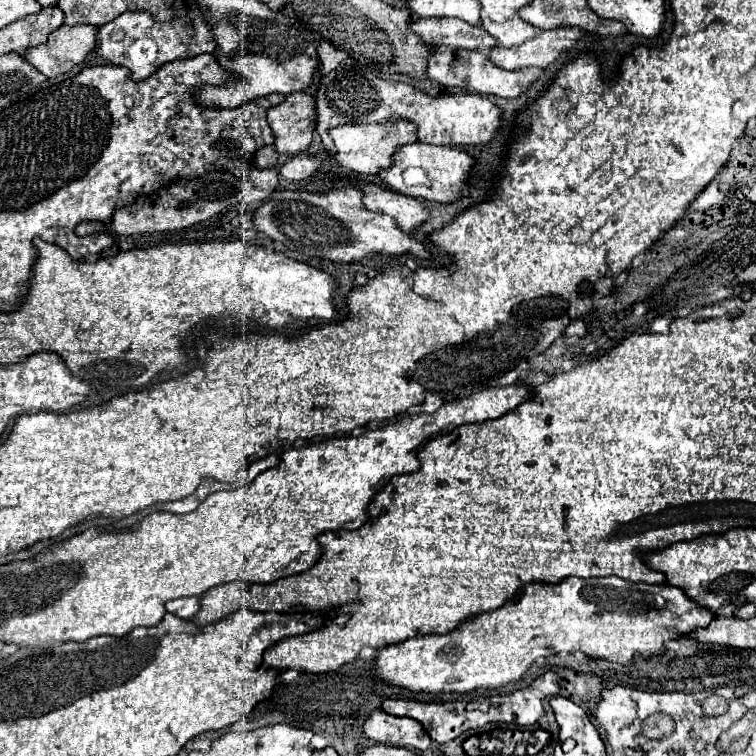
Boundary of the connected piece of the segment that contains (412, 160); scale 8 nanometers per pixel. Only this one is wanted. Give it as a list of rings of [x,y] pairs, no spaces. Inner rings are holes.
[[[416,142],[416,144],[400,146],[392,156],[390,168],[382,168],[378,172],[378,176],[394,192],[416,196],[416,198],[426,198],[426,200],[434,200],[434,202],[452,202],[460,196],[460,190],[464,188],[464,180],[466,180],[472,166],[474,166],[474,158],[470,154],[466,154],[464,150],[450,148],[450,146],[430,146],[430,144]],[[410,166],[414,166],[416,170],[424,170],[426,180],[424,182],[406,180],[404,172],[410,170]]]

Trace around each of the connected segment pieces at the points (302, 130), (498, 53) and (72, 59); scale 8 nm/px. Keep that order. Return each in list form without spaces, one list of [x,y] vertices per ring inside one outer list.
[[[286,94],[284,102],[272,106],[266,118],[274,134],[274,148],[280,154],[294,156],[308,150],[314,134],[314,96]]]
[[[578,26],[542,30],[536,38],[530,38],[516,48],[502,48],[502,46],[490,48],[488,58],[506,70],[524,66],[546,68],[558,58],[560,52],[572,48],[578,38],[582,38],[582,30]]]
[[[60,26],[48,36],[46,44],[28,48],[24,58],[46,78],[66,74],[80,64],[96,46],[94,26]]]

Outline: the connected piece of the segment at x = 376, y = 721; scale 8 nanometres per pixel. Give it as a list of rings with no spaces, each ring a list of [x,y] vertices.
[[[374,710],[364,724],[364,734],[376,742],[426,750],[430,746],[430,736],[412,718],[390,716],[384,710]]]

